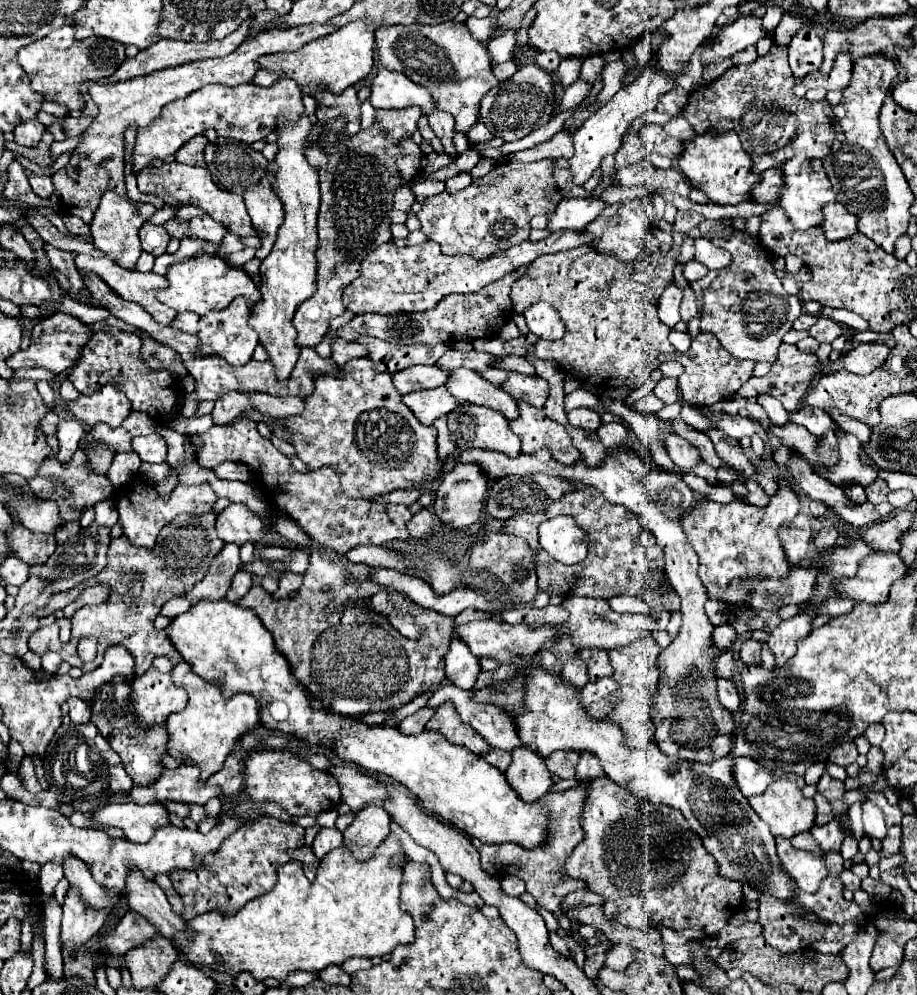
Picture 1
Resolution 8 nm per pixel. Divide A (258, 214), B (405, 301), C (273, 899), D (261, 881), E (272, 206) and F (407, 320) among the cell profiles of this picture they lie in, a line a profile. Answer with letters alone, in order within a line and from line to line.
A E
B
C
D
F

